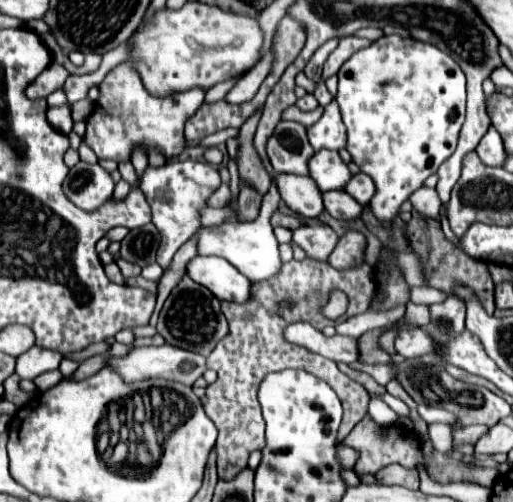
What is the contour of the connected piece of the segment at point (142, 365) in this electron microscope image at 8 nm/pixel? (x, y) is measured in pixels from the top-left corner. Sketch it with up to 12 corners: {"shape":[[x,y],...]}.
{"shape":[[133,347],[107,357],[127,383],[161,377],[193,385],[205,357],[173,347]]}

